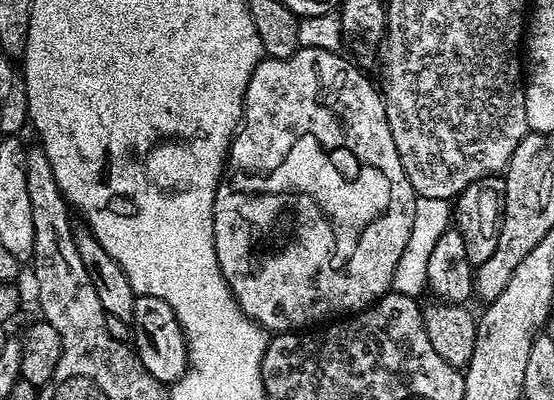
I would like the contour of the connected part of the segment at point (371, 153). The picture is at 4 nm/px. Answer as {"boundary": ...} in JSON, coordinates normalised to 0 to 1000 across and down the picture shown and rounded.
{"boundary":[[[543,120],[522,145],[478,143],[477,153],[466,160],[458,190],[451,190],[451,210],[440,243],[440,290],[419,350],[419,368],[412,373],[404,438],[390,473],[386,610],[401,690],[417,720],[419,738],[426,743],[433,778],[486,830],[542,830],[561,818],[569,795],[597,798],[601,790],[662,775],[673,755],[706,728],[711,675],[745,568],[747,515],[755,488],[726,420],[726,400],[718,390],[718,370],[704,330],[688,228],[681,208],[677,215],[657,188],[662,183],[646,170],[641,153],[626,155],[617,138],[619,133],[605,125]]]}

